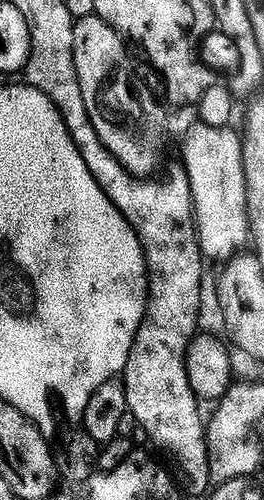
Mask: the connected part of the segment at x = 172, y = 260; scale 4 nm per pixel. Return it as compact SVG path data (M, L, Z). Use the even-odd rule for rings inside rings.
M78 112L79 113L73 113L67 117L67 126L73 136L73 142L77 144L77 149L81 152L87 167L91 171L91 175L97 181L99 187L103 189L107 195L107 199L111 199L111 203L115 207L119 207L119 211L125 216L125 218L127 218L127 220L129 220L131 227L137 233L138 239L141 240L141 245L145 248L145 263L149 267L149 303L145 310L145 319L141 323L141 330L137 332L137 338L133 344L133 350L129 356L129 362L125 365L125 372L123 374L123 382L125 381L125 383L123 383L125 404L131 417L134 417L134 419L145 428L146 435L149 436L159 448L166 449L171 456L177 457L178 463L181 464L195 480L205 481L209 476L209 457L206 449L206 426L203 424L203 417L201 421L201 409L199 407L201 405L199 404L199 398L192 391L191 383L188 379L188 371L186 369L186 350L189 347L191 338L199 329L199 327L197 327L197 312L201 309L201 276L204 275L205 267L207 267L197 241L194 226L193 205L185 205L185 201L173 201L173 189L168 189L168 187L160 180L157 182L155 181L156 179L134 179L130 176L129 173L126 172L124 166L122 166L120 162L109 153L107 147L105 147L104 143L100 141L100 137L96 133L95 127L92 125L92 120L89 118L88 112Z

